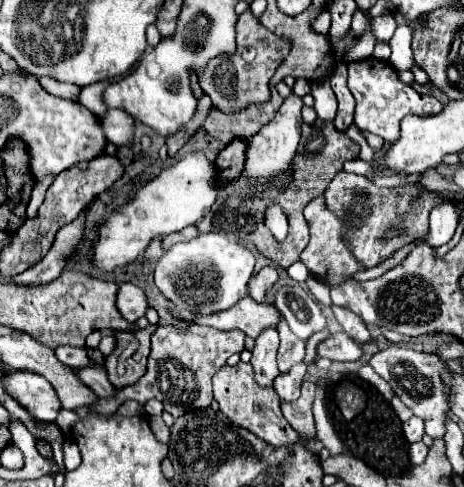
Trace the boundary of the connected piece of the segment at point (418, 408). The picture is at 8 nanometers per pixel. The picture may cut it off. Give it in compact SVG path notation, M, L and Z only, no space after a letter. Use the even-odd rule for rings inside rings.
M386 348L376 352L370 358L370 366L394 388L394 392L400 396L400 400L414 412L414 416L422 418L426 424L426 434L432 438L442 438L448 420L448 384L442 382L440 374L442 370L448 370L448 364L438 354L418 352L412 348Z

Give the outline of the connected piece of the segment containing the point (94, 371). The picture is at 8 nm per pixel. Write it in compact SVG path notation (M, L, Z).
M82 368L82 370L76 370L76 374L80 376L80 380L92 388L96 392L98 398L114 398L116 396L116 388L110 384L110 380L106 378L106 372L104 368Z

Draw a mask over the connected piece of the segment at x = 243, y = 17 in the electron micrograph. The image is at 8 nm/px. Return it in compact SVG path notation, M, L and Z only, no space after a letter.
M248 8L238 16L236 22L236 52L232 56L216 56L212 58L200 74L200 88L212 98L212 104L224 112L234 112L254 102L266 102L270 98L268 82L280 62L288 54L288 40L278 38L262 24Z

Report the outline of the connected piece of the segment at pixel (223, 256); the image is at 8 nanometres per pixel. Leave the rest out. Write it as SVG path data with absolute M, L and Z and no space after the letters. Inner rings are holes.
M200 234L198 238L190 242L178 242L174 244L156 264L154 270L154 282L160 288L160 292L184 314L212 314L220 310L232 308L240 298L246 296L246 284L252 278L254 272L254 254L244 248L242 244L228 242L224 234Z

